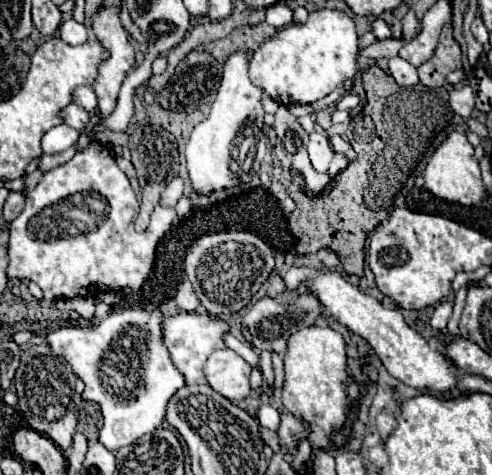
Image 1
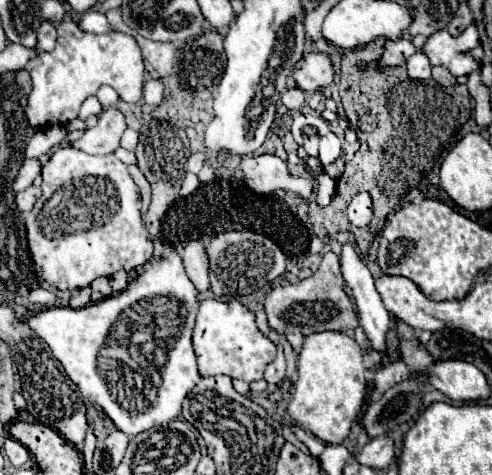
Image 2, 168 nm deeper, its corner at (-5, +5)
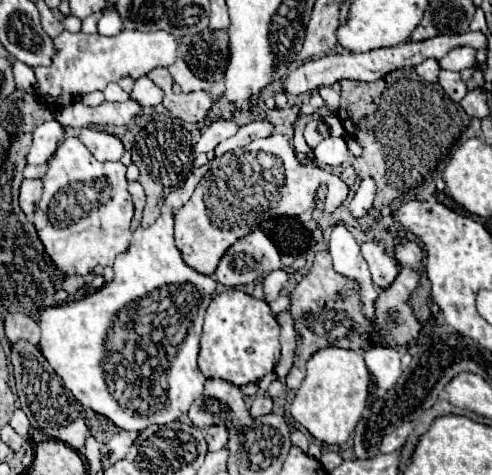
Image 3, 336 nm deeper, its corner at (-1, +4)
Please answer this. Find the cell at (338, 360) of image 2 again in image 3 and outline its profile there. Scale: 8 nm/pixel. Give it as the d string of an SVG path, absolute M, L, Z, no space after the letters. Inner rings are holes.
M337 346L321 348L307 360L307 374L289 404L289 414L305 426L313 438L325 444L345 444L365 410L369 382L371 376L361 354Z

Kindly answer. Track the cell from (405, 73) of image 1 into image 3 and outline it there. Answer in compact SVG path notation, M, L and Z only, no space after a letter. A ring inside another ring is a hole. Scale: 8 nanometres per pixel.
M427 60L427 62L421 62L417 68L415 68L415 72L423 78L423 80L427 80L427 82L437 82L437 74L439 74L439 62L437 60Z

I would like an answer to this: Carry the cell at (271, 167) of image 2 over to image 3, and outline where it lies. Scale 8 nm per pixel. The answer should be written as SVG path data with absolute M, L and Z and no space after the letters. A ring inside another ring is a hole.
M281 134L259 138L245 148L227 152L221 158L213 158L209 172L203 176L191 200L175 214L175 244L183 256L183 262L199 274L211 276L225 250L241 236L255 230L261 220L275 216L299 216L301 212L313 208L315 192L323 182L327 182L327 174L329 172L321 170L315 164L301 164L295 158L295 150L289 138Z

